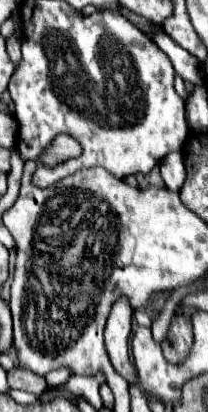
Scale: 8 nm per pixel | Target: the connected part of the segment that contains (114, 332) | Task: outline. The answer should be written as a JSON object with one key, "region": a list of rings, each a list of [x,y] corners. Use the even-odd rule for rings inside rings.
{"region":[[[118,301],[118,305],[114,305],[114,309],[110,311],[104,335],[106,335],[106,349],[108,349],[108,355],[110,355],[114,369],[118,369],[118,373],[130,385],[138,387],[140,379],[138,379],[136,369],[128,357],[132,315],[134,315],[134,309],[128,305],[128,301]]]}

